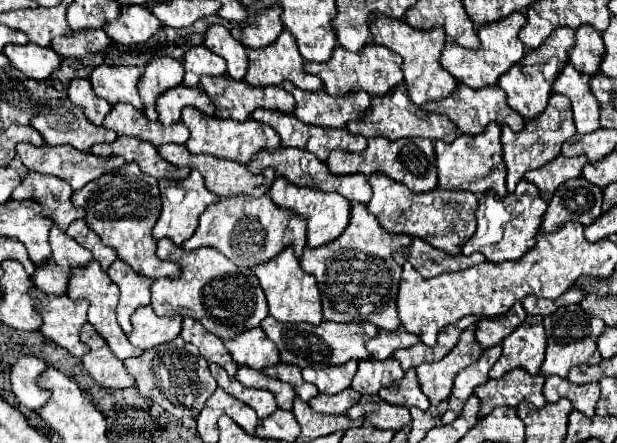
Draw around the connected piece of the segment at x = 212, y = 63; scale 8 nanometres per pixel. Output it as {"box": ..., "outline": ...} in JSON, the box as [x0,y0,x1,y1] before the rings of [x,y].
{"box":[184,45,226,87],"outline":[[[204,45],[192,47],[184,57],[184,85],[186,87],[200,87],[202,75],[212,77],[224,77],[226,75],[226,61],[208,51]]]}

